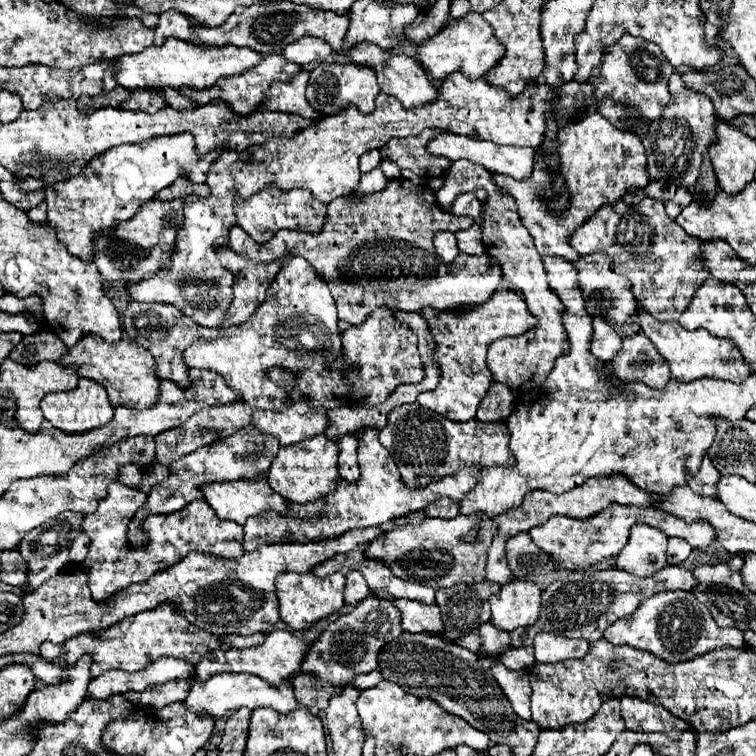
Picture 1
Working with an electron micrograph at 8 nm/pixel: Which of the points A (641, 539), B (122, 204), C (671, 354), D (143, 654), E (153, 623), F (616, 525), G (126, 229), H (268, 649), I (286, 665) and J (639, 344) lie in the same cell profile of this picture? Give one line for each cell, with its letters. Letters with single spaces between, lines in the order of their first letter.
A
B
C
D E
F
G
H I
J

